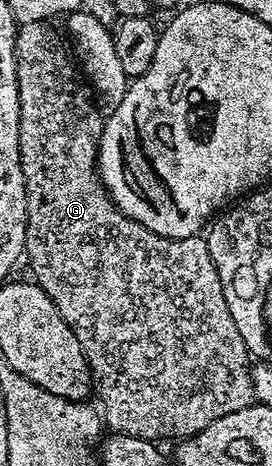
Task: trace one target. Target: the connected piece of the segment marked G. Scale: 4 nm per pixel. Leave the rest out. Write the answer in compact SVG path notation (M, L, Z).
M39 20L20 24L16 34L16 69L20 86L20 165L26 186L28 199L28 243L27 255L32 255L32 272L35 283L58 306L62 318L74 330L74 338L82 346L84 356L88 359L88 367L92 369L92 377L98 381L98 396L104 403L102 420L108 424L113 433L130 435L155 442L163 442L173 432L176 438L197 436L218 418L226 414L234 414L238 410L248 408L256 399L255 388L252 385L253 361L246 342L242 342L242 334L238 334L238 326L234 326L234 318L230 318L230 306L226 306L226 294L222 290L222 282L214 262L210 258L207 239L197 234L190 238L175 240L162 234L154 234L137 220L120 212L112 195L108 193L100 178L98 161L100 159L100 144L103 142L105 113L98 107L94 93L86 83L73 53L60 41L56 33L55 23Z

